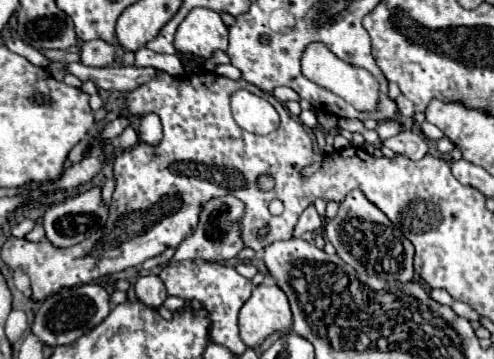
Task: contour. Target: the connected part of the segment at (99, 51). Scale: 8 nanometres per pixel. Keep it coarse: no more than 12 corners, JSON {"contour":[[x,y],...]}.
{"contour":[[104,41],[82,45],[84,65],[108,67],[118,59],[120,45]]}

